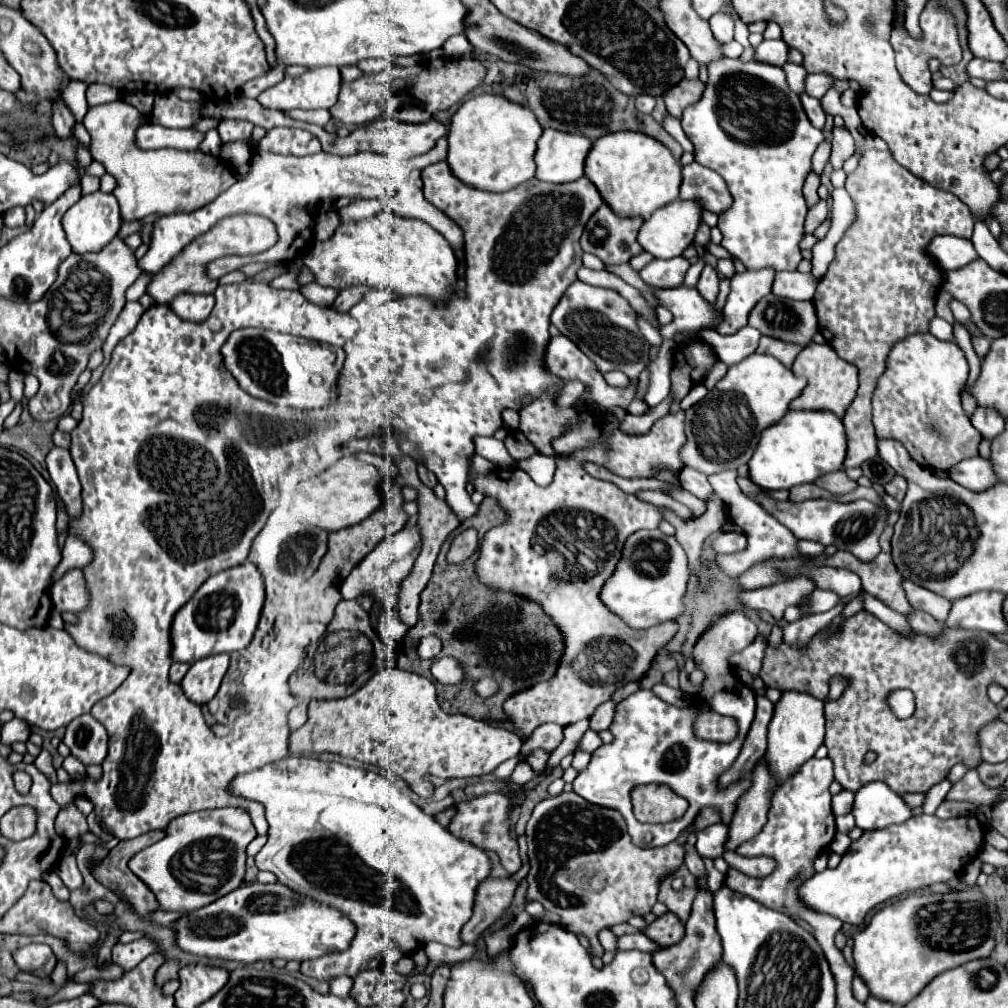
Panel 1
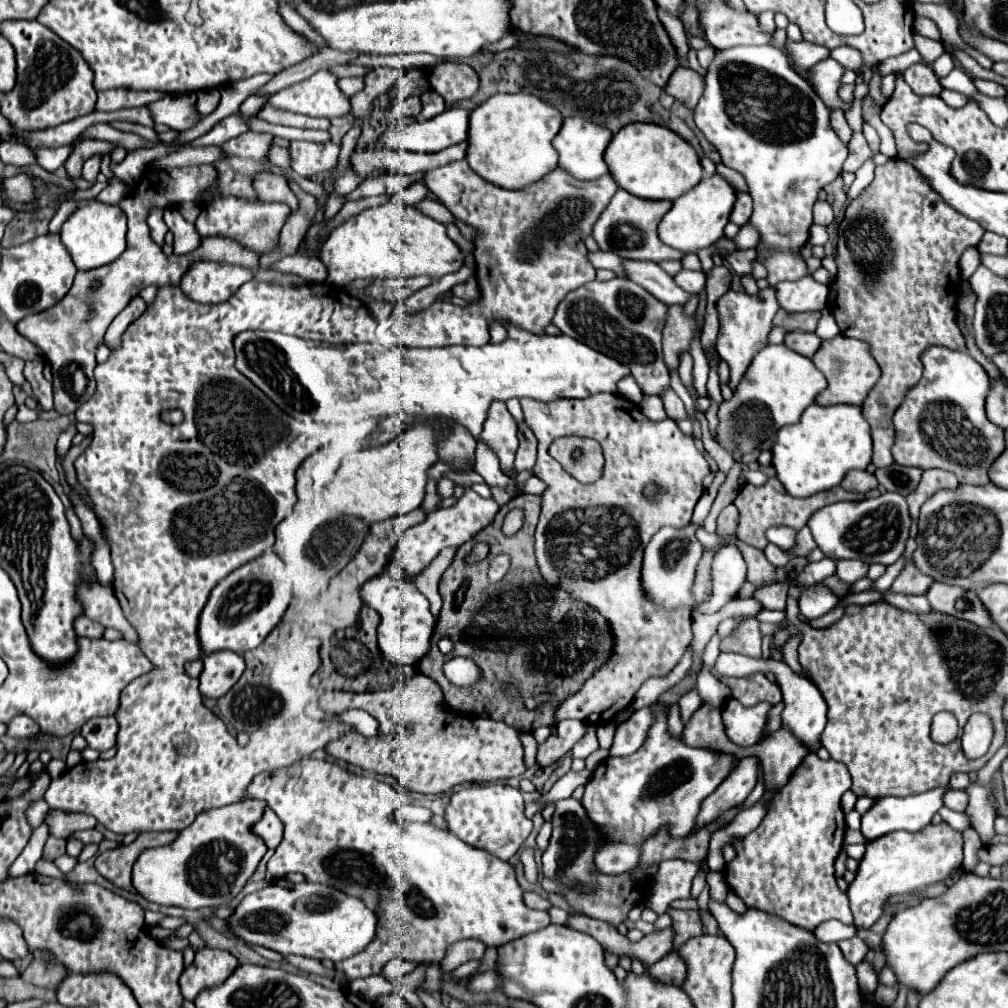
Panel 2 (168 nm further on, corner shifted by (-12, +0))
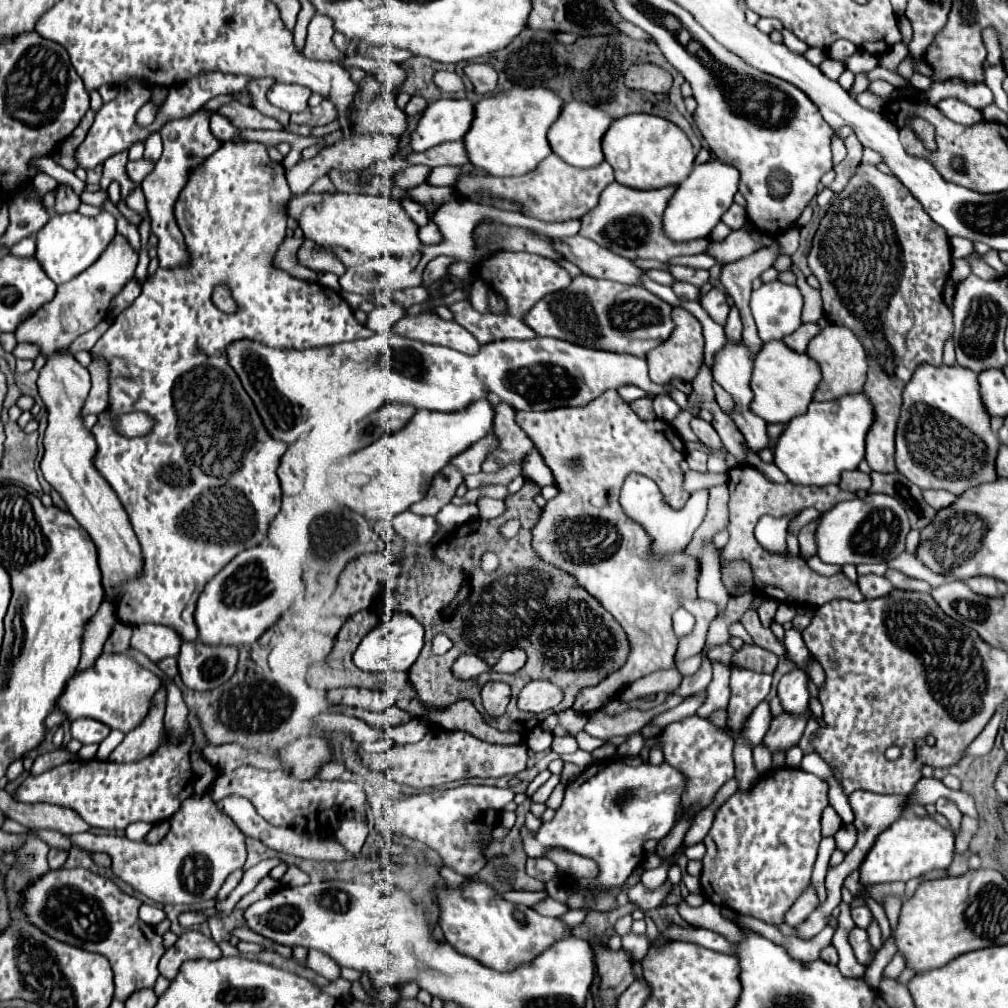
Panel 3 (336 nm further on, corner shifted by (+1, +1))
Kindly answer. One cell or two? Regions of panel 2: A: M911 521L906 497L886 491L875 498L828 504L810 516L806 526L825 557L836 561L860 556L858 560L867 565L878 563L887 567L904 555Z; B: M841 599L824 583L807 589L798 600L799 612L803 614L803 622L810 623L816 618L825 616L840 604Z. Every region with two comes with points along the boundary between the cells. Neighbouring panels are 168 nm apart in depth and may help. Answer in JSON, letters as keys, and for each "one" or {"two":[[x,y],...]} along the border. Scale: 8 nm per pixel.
{"A":"one","B":"one"}

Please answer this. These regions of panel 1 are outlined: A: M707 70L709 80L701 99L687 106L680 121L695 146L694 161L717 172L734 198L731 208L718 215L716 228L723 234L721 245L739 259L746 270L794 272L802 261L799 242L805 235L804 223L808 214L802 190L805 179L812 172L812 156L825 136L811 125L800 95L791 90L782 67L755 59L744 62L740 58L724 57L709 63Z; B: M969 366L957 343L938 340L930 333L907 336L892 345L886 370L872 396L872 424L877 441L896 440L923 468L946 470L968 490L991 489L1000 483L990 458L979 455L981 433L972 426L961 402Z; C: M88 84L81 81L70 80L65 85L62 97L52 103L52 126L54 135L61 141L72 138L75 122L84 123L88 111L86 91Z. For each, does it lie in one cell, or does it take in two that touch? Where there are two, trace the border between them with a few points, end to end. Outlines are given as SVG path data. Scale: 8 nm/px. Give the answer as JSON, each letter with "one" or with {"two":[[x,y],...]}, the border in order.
{"A":"one","B":{"two":[[978,455],[962,459],[948,471]]},"C":{"two":[[62,98],[62,103],[69,110],[75,121]]}}

